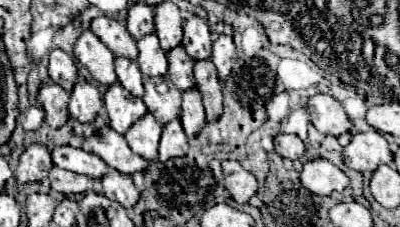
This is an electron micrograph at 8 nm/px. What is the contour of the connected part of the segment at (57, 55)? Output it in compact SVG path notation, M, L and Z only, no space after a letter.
M53 50L49 56L49 76L55 84L71 92L77 82L77 68L73 58L63 50Z

